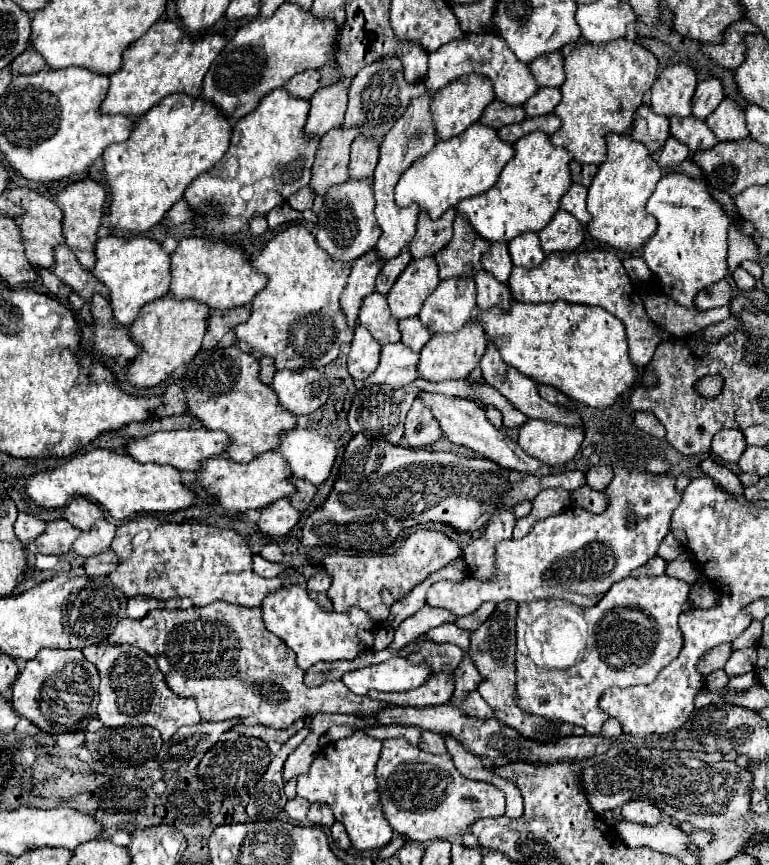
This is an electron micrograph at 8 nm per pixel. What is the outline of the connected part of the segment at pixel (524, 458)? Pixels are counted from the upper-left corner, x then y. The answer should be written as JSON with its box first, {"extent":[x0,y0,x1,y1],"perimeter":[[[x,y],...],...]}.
{"extent":[418,392,546,474],"perimeter":[[[422,392],[418,396],[420,400],[428,402],[428,406],[432,408],[432,412],[436,414],[444,436],[460,446],[466,446],[474,452],[478,452],[482,458],[488,458],[492,462],[496,462],[498,466],[510,468],[510,470],[518,470],[518,472],[526,472],[526,474],[538,474],[538,470],[542,470],[546,464],[528,456],[516,442],[512,442],[506,434],[502,434],[502,430],[494,428],[488,418],[484,416],[484,410],[474,406],[472,402],[464,400],[464,398],[452,398],[452,396],[444,396],[444,394],[430,394],[430,392]]]}

